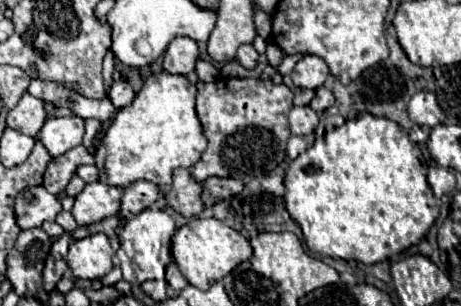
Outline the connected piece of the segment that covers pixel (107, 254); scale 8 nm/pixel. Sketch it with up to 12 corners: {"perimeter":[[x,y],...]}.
{"perimeter":[[104,233],[76,239],[68,267],[76,279],[102,279],[114,251]]}

